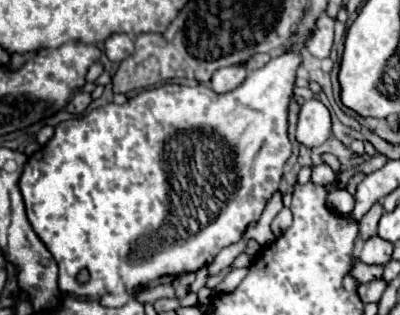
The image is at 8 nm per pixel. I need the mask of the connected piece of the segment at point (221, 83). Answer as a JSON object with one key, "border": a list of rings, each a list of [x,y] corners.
{"border":[[[240,64],[240,66],[228,66],[228,68],[220,68],[214,72],[212,78],[212,90],[218,94],[224,92],[232,92],[236,90],[248,76],[248,70]]]}

